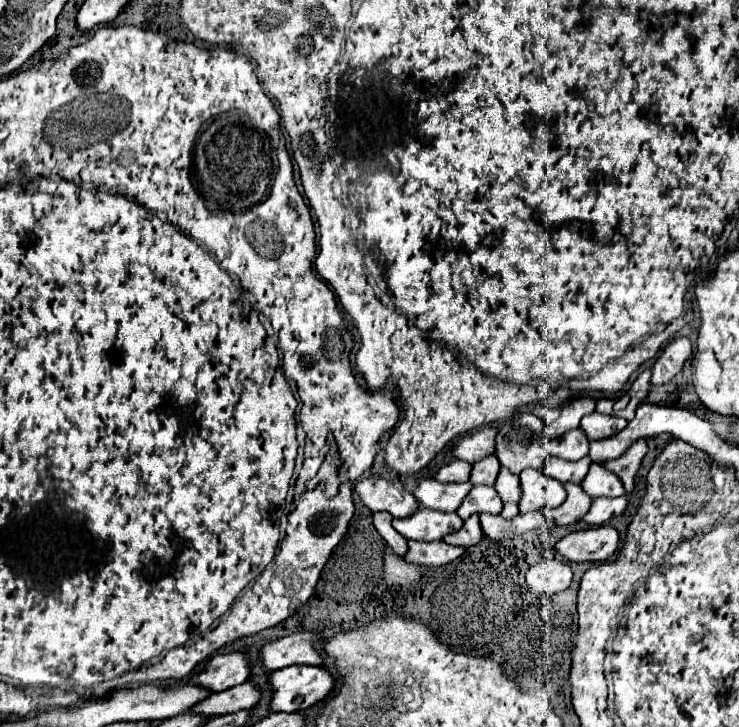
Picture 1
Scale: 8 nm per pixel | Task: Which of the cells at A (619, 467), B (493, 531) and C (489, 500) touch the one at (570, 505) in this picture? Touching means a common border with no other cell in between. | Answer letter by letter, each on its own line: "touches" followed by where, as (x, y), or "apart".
A: apart
B: touches (548, 517)
C: apart

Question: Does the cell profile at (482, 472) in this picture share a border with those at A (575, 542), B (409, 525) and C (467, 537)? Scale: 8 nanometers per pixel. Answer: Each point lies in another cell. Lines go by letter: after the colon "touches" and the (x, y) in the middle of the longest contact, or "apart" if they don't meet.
A: apart
B: apart
C: apart

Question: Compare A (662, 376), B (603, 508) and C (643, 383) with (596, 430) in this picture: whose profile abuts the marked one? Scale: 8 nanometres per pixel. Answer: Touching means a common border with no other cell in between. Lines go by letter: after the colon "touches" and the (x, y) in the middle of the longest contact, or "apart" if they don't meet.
A: apart
B: apart
C: touches (621, 417)

